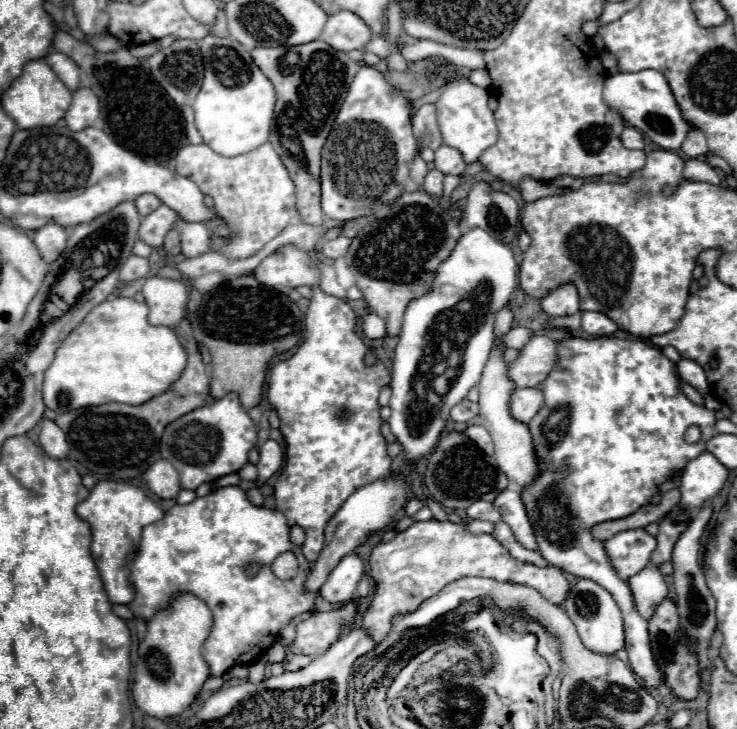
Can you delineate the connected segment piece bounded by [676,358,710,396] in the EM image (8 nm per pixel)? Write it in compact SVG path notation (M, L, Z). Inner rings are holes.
M682 358L678 364L676 364L676 372L680 376L680 380L688 382L690 386L694 386L702 396L706 396L710 391L710 385L706 380L706 372L700 368L700 364L696 364L694 360L686 360Z

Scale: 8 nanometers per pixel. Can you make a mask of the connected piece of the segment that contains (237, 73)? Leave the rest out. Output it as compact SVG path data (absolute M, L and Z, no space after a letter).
M206 36L200 40L204 56L204 80L194 100L196 128L206 146L220 156L238 156L268 142L276 92L272 82L252 64L248 50L232 38Z

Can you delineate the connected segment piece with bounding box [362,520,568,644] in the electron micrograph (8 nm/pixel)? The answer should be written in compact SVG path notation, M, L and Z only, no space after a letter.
M414 522L408 530L400 532L390 544L378 542L370 556L370 576L376 582L376 590L368 610L362 616L362 628L378 644L390 630L390 620L396 614L416 610L424 600L438 594L446 584L464 576L484 576L498 582L524 584L538 590L548 602L562 604L568 594L568 582L560 568L538 568L528 562L520 562L494 540L490 534L470 534L464 526L454 522Z

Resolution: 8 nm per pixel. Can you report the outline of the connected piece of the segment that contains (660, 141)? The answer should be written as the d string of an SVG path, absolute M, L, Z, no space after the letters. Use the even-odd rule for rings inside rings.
M656 70L644 72L618 72L610 74L604 80L604 102L616 112L624 122L634 128L640 128L652 142L656 142L664 150L678 150L690 130L690 124L680 116L680 108L676 108L676 100L664 76Z

